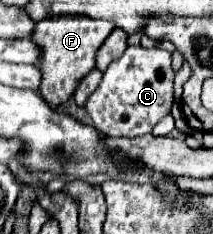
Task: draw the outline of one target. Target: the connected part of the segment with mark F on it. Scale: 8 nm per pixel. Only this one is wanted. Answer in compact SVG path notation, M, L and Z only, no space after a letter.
M57 16L35 24L29 40L41 46L41 62L37 62L37 68L41 70L41 86L37 92L45 96L49 106L59 108L73 96L77 82L81 82L81 78L85 78L85 74L95 68L95 54L113 28L113 22L91 20L85 16Z

